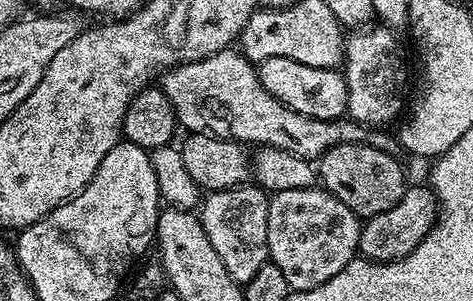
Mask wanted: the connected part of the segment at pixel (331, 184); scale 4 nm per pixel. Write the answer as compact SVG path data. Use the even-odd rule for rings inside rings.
M366 142L335 144L320 158L315 169L320 185L364 220L379 216L379 212L387 212L387 208L395 208L395 204L403 200L407 188L405 170L391 155L389 150L368 146Z

